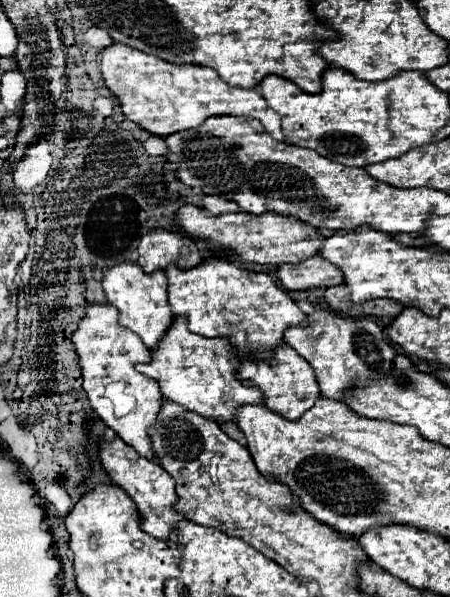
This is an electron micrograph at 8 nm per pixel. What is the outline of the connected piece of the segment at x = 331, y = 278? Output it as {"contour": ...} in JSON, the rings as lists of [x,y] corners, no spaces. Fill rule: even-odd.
{"contour":[[[314,255],[300,265],[280,265],[278,277],[286,289],[314,289],[314,287],[332,287],[344,283],[342,271],[332,263],[326,263],[320,255]]]}

